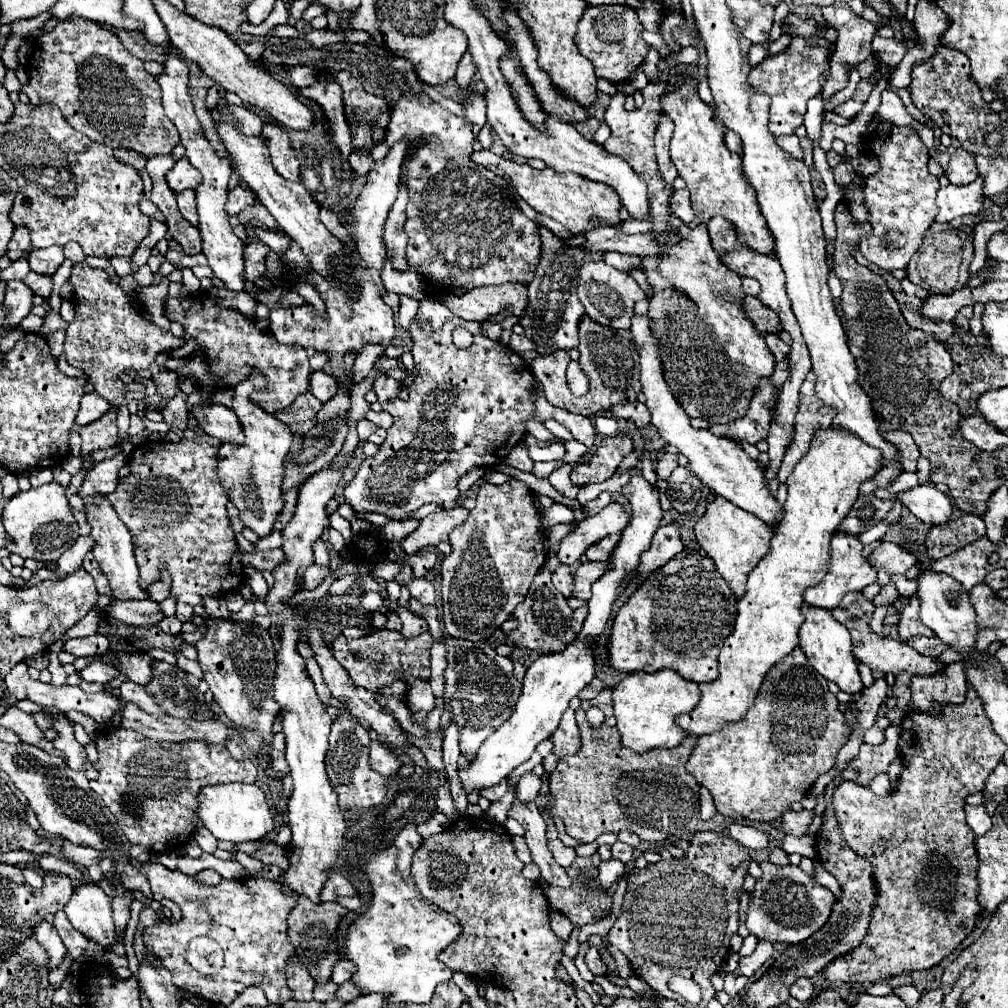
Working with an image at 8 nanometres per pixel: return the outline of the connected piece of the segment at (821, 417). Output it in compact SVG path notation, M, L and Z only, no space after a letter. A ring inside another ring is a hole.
M811 370L801 386L799 412L795 416L795 440L787 450L783 462L797 462L807 452L813 432L817 432L817 428L827 428L833 416L835 416L835 408L821 402L815 394L815 372Z

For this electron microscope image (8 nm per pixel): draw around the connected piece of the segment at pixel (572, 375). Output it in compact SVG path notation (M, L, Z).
M571 360L566 372L567 384L569 384L569 390L573 390L573 394L585 394L587 388L589 388L589 376L579 368L579 362Z

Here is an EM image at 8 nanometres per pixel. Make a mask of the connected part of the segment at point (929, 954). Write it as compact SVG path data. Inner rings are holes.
M967 684L967 700L963 704L947 704L941 716L911 712L905 716L901 728L903 734L899 754L905 760L905 768L897 788L887 798L879 798L869 788L851 782L839 784L833 794L833 808L837 812L837 820L847 844L873 864L877 908L873 912L863 944L855 948L855 952L833 960L823 970L827 980L873 984L903 972L929 970L945 956L949 956L963 942L963 938L973 932L981 912L977 902L979 860L975 854L975 836L965 822L963 808L965 796L979 792L983 788L983 780L1001 762L1007 744L995 734L991 720L985 714L983 702L971 684Z

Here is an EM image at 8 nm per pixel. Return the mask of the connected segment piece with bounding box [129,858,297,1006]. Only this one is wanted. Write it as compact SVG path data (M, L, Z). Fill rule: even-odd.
M129 858L129 862L149 878L153 900L169 898L183 912L181 922L151 926L147 938L143 938L145 948L155 952L173 974L173 984L177 988L223 1006L229 1006L249 986L259 986L269 1004L283 1004L291 998L291 992L285 992L285 966L295 952L287 936L287 916L297 904L297 896L287 896L281 884L269 878L221 880L217 886L203 886L197 884L193 876L167 870L157 862L139 864L133 858ZM195 936L213 938L225 952L225 966L219 974L205 976L193 970L185 960L187 944Z

